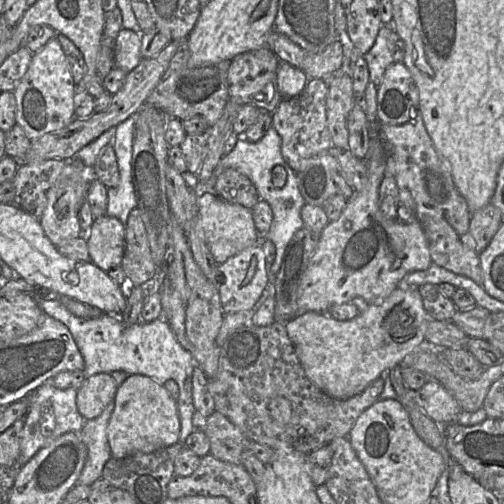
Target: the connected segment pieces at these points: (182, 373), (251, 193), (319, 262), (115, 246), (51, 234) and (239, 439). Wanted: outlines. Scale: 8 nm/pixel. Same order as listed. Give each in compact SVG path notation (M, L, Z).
M39 287L33 298L48 316L62 322L70 331L83 359L84 376L88 378L100 373L122 371L128 375L144 375L164 385L167 380L174 380L179 387L177 408L180 419L179 443L185 444L187 437L193 432L192 416L195 413L192 398L192 376L195 361L176 339L171 327L163 318L152 322L127 324L121 316L102 314L95 319L82 319L69 310L58 299L44 299L43 290Z
M227 168L217 176L213 190L223 200L250 210L260 200L250 179L233 168Z
M369 82L364 93L365 111L369 121L369 149L364 159L368 169L367 185L361 191L355 191L340 217L336 221L329 221L322 230L299 286L299 314L308 311L327 313L330 307L348 302L379 304L401 286L401 281L407 274L426 270L432 263L427 239L418 219L391 220L384 216L379 207L379 187L386 172L386 157L377 128L377 90L377 86Z
M104 215L94 220L86 235L90 260L101 270L121 265L125 250L125 225Z
M77 158L62 160L66 160L66 165L55 184L49 189L47 205L39 219L46 236L56 247L64 240L83 234L79 223L78 210L83 201L86 200L88 185L92 178L91 168L87 168Z
M214 411L207 418L204 433L210 441L210 454L216 459L242 465L242 453L248 448L248 439L228 418Z

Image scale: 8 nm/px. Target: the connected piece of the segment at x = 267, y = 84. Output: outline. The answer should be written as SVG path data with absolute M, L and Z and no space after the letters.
M269 47L237 55L232 59L228 70L229 98L239 105L252 104L262 111L273 113L283 98L277 84L279 64L279 58Z

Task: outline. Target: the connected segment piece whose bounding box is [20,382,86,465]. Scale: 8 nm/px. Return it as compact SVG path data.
M46 382L27 395L28 412L21 438L21 464L24 465L42 448L55 439L69 432L80 433L86 421L79 413L76 398L77 391L72 386L58 389L51 382Z

